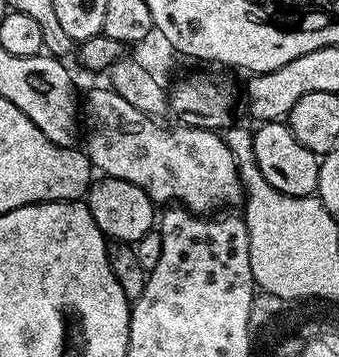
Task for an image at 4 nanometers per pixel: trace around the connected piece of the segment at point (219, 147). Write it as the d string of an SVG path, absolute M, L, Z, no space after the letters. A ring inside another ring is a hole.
M102 85L90 90L85 99L83 96L84 152L97 172L142 187L160 207L175 203L197 215L212 215L239 206L244 197L244 183L223 136L211 129L194 129L185 124L180 129L167 129L160 124L164 123L126 103L111 87Z

